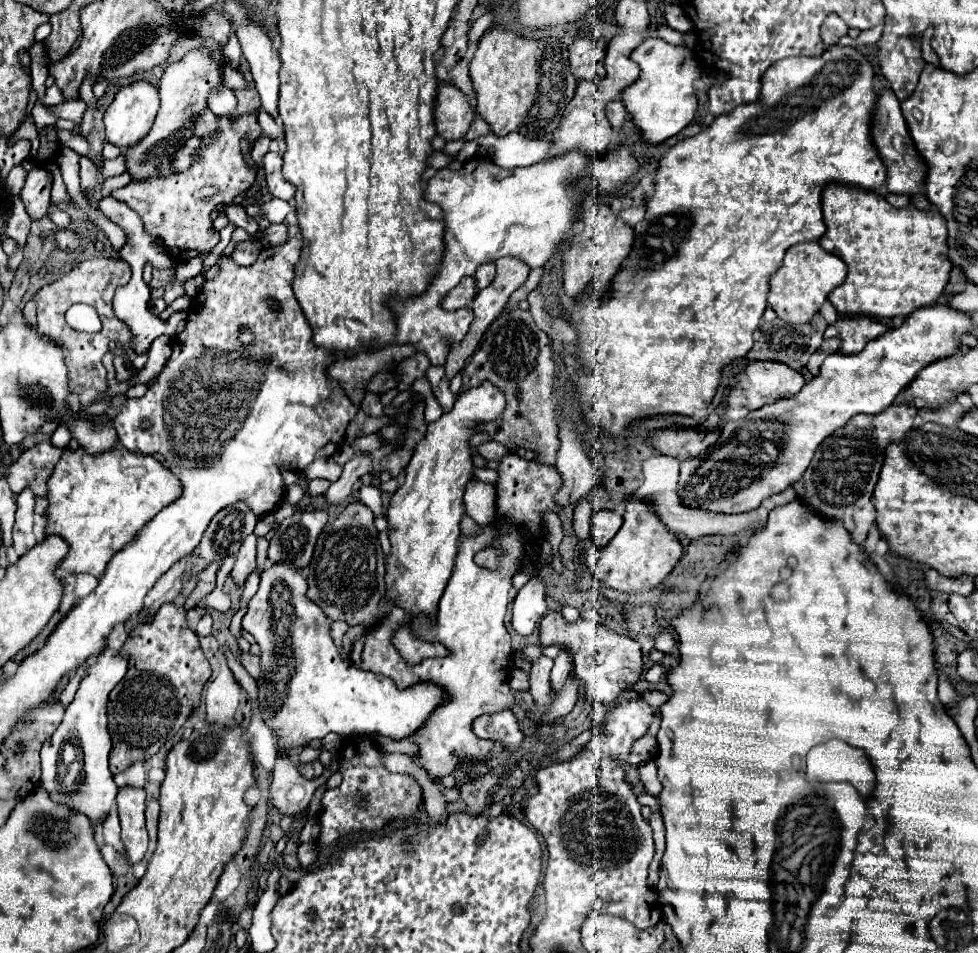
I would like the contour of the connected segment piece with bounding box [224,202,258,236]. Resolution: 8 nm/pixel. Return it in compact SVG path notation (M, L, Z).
M234 202L226 204L224 214L228 216L228 222L230 224L234 224L236 228L246 230L250 236L254 236L258 232L258 222L246 214L246 210L244 210L242 204L234 204Z

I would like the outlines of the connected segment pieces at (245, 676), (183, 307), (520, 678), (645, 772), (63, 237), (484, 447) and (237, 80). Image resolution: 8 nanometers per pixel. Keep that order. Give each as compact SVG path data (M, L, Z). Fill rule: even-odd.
M228 648L224 650L224 654L226 654L226 660L228 660L228 668L232 670L234 678L238 680L238 684L246 690L246 694L248 694L252 700L256 700L256 698L258 698L258 686L256 686L256 680L252 680L252 676L244 670L244 666L236 660L236 656L234 656Z
M187 295L177 298L170 306L168 306L162 313L159 314L159 317L163 320L167 320L173 313L178 311L187 311L192 305L192 298Z
M513 668L510 671L510 676L508 677L508 683L513 690L529 690L529 677L521 669Z
M650 760L648 764L638 766L638 772L640 772L640 780L642 780L646 792L648 792L650 796L654 796L654 798L660 798L662 784L660 784L660 780L658 780L658 776L656 776L656 762Z
M69 230L55 233L55 240L57 247L63 251L73 251L81 246L81 237Z
M486 442L486 444L480 444L478 446L478 454L486 460L500 460L504 454L508 454L508 448L500 442Z
M224 66L224 86L228 86L230 90L238 90L238 88L248 88L248 82L238 70Z

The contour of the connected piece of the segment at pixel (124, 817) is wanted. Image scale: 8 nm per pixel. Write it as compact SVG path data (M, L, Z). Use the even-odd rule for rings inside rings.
M124 786L118 790L118 816L122 824L122 842L128 850L128 860L140 862L148 848L148 832L144 826L146 792L144 788Z

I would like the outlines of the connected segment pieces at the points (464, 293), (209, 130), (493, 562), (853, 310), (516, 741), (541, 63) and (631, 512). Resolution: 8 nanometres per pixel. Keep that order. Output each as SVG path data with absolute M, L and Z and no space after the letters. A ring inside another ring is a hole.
M464 278L454 290L448 292L448 296L444 298L444 308L446 310L458 310L458 308L466 308L472 304L476 296L476 280L474 278Z
M206 110L196 122L196 136L212 136L216 132L218 132L218 118L210 110Z
M498 546L484 548L482 552L478 552L478 554L474 556L474 562L476 562L478 566L488 568L488 570L496 570L496 568L500 566L498 560L500 560L500 550L498 550Z
M832 184L824 188L822 212L826 234L820 238L820 246L838 254L848 264L846 282L828 296L838 314L864 314L872 318L908 316L916 308L934 304L942 296L950 270L954 268L948 258L948 230L942 214L936 210L918 210L914 206L894 208L884 196L876 192L860 192L858 188L844 184Z
M504 710L502 714L494 716L480 716L472 724L474 734L488 734L490 740L498 740L502 748L510 752L518 752L524 744L524 732L520 730L520 722L510 710Z
M494 26L484 32L484 36L478 42L478 50L474 52L474 58L470 62L470 76L478 100L476 110L492 126L492 132L496 136L520 132L528 138L544 138L546 134L552 134L564 114L564 108L574 98L574 90L578 84L576 76L570 72L568 66L568 50L556 36L548 36L538 42L514 34L504 26Z
M628 496L624 500L624 508L624 524L616 538L612 538L612 542L608 542L608 546L604 548L592 545L586 551L585 564L594 574L594 578L600 580L600 584L610 586L618 592L634 594L652 590L664 582L664 578L670 574L670 570L682 556L682 544L672 532L666 530L660 516L642 498Z

